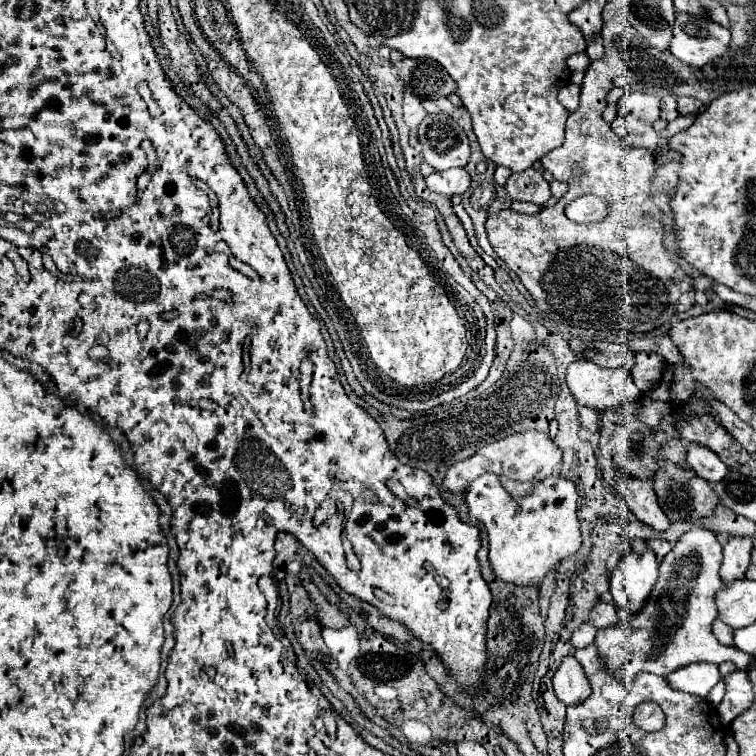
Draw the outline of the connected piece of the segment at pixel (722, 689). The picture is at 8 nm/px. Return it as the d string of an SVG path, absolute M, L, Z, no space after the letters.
M721 679L709 692L709 697L706 697L708 702L717 706L723 699L726 692L726 686L723 679Z

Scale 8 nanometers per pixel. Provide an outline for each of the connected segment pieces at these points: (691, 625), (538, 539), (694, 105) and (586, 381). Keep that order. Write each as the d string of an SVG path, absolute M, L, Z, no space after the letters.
M692 528L682 534L676 546L660 562L658 582L640 612L628 614L614 626L598 628L594 644L606 672L614 674L626 684L632 684L634 676L642 670L652 674L670 674L698 660L708 660L714 664L729 660L738 669L746 671L752 656L738 648L722 646L712 634L712 622L718 616L714 594L722 586L718 574L720 564L722 544L718 542L716 532Z
M492 472L472 480L466 492L466 504L470 516L478 518L488 530L490 564L494 574L510 584L540 586L550 568L562 558L576 554L580 548L576 500L578 490L574 482L562 476L548 476L536 482L522 498L512 498Z
M682 96L682 98L678 98L678 112L682 114L682 116L686 116L686 114L698 114L700 110L702 110L702 102L700 100L696 100L696 98L686 98L686 96Z
M574 360L566 370L566 382L568 382L568 388L574 394L576 402L580 402L582 406L590 406L594 410L616 408L622 402L640 396L634 380L630 376L630 370L624 366L610 370L610 368L602 368L594 362L588 362L588 360Z

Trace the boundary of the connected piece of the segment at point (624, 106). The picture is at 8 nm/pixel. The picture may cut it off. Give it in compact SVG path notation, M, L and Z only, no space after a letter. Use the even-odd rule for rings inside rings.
M626 92L618 102L616 120L610 124L616 136L638 148L654 150L658 134L652 122L660 118L660 98L644 92Z

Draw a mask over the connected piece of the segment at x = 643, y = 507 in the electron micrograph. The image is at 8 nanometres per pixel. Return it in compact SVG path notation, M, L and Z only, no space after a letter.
M620 476L618 478L618 490L638 520L642 520L644 524L648 524L654 530L666 530L670 526L668 516L658 506L656 492L654 492L650 480Z

